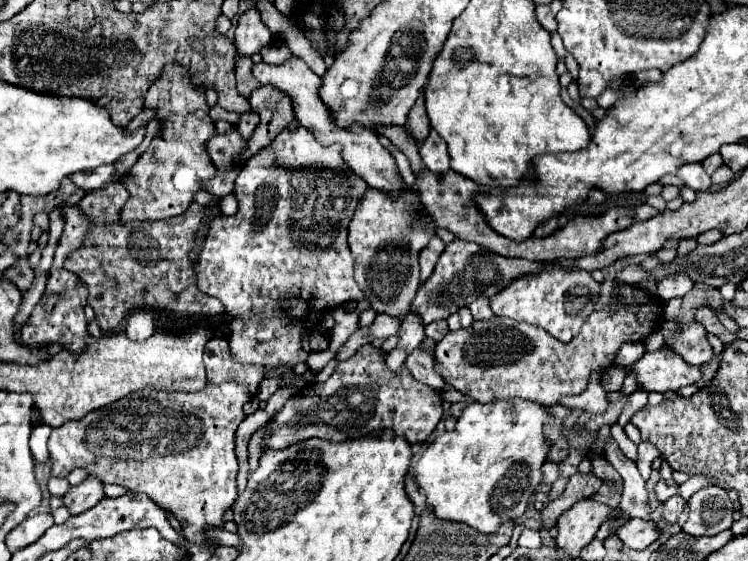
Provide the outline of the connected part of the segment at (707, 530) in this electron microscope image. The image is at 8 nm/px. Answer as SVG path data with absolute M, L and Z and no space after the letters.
M704 487L688 501L690 517L682 527L692 537L712 537L732 527L732 501L720 487Z

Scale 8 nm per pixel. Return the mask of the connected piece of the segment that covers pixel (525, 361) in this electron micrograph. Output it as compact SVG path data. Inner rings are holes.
M618 285L618 289L620 297L614 297L602 311L590 313L580 333L566 345L540 327L494 317L490 321L474 321L468 329L450 331L434 347L434 369L448 385L478 403L520 397L556 405L564 395L580 395L594 369L606 371L612 367L622 343L646 341L646 337L658 331L658 301L654 297L640 301L638 295L642 291L636 291L632 285ZM612 309L614 313L610 313Z

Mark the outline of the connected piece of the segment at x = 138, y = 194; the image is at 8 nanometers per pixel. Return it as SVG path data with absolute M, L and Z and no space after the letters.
M170 63L162 77L148 89L144 107L156 111L156 119L162 121L162 127L158 135L152 139L150 149L140 155L140 159L130 169L130 179L122 183L130 199L126 207L122 207L120 219L124 223L128 221L156 221L156 219L168 219L174 215L182 215L188 205L192 203L192 197L196 191L182 193L172 183L172 173L176 171L176 165L188 165L196 169L196 177L212 177L216 173L216 167L212 165L208 153L206 153L206 141L214 135L214 123L208 117L208 103L202 89L194 89L190 79L186 77L188 69L184 69L178 63Z

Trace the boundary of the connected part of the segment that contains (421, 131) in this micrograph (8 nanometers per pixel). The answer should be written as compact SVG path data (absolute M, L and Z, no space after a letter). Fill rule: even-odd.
M420 95L420 99L416 101L416 105L412 107L410 115L408 115L408 123L412 127L410 135L422 143L422 139L428 135L430 131L430 123L428 123L428 117L426 117L426 109L424 109L424 95Z

